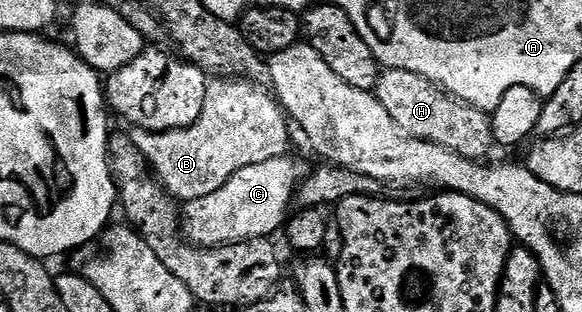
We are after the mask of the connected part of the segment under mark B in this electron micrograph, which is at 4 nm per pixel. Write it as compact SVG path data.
M208 79L205 106L201 106L201 118L193 126L168 132L135 130L130 133L131 141L141 150L148 169L168 196L179 202L205 198L205 194L221 190L237 170L288 153L289 117L274 95L264 88L252 80Z

